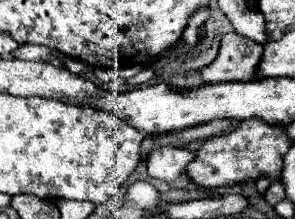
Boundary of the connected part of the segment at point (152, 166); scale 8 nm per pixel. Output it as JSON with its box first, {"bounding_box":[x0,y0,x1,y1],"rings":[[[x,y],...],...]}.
{"bounding_box":[146,146,194,182],"rings":[[[162,146],[160,150],[154,150],[148,154],[146,166],[148,174],[152,178],[160,178],[166,182],[176,180],[188,162],[192,162],[194,152],[182,146]]]}

